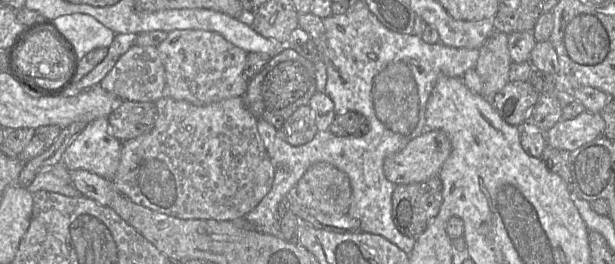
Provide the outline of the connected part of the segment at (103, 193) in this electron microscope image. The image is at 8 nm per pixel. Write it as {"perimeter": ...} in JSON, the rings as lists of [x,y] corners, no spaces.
{"perimeter":[[[87,170],[70,171],[73,185],[82,196],[103,206],[109,206],[117,189],[113,182]]]}

